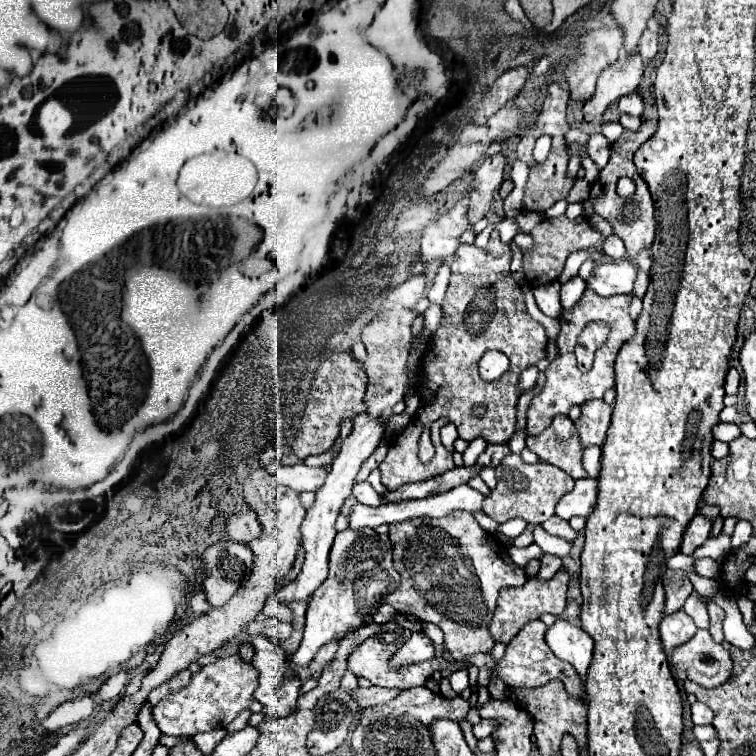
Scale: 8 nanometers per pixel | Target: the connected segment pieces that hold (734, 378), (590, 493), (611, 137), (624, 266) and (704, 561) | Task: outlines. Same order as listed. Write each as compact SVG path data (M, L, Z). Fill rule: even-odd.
M729 368L727 380L725 380L725 392L727 394L737 394L737 386L739 386L739 372L735 368Z
M581 478L575 482L573 492L563 496L555 508L555 514L563 520L573 516L589 516L597 504L597 480L595 478Z
M608 122L604 124L602 134L609 140L610 143L616 142L623 133L623 127L619 122Z
M615 260L613 264L595 266L587 288L599 296L633 294L633 282L637 278L637 268L629 260Z
M701 558L695 561L693 568L700 576L714 578L720 572L721 566L711 558Z

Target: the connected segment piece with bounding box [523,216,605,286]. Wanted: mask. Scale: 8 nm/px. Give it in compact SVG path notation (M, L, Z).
M559 216L559 218L553 218L553 220L543 220L537 228L531 230L531 238L533 238L533 246L523 252L523 272L525 272L525 278L531 286L541 286L541 284L547 284L551 280L557 280L561 276L565 260L571 252L583 250L583 248L589 248L589 246L595 246L595 248L601 250L603 240L605 240L581 216L575 218L575 220L569 220L565 216Z

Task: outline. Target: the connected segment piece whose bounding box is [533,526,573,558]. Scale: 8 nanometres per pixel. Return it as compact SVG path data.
M535 526L535 544L545 552L545 554L555 554L555 556L559 556L559 558L565 558L569 552L571 552L571 548L573 548L573 544L569 542L569 540L563 540L563 538L557 538L557 536L551 536L551 534L547 534L541 526Z

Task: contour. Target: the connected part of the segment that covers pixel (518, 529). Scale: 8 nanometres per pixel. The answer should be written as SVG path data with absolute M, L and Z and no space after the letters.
M511 518L511 520L507 520L505 524L501 524L499 526L499 532L503 532L507 538L517 538L523 530L527 528L527 522L525 520L519 520L519 518Z

